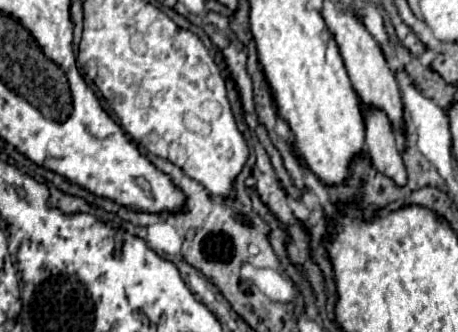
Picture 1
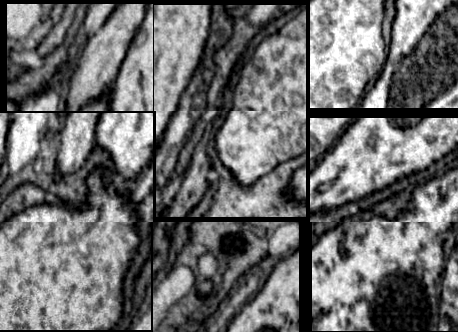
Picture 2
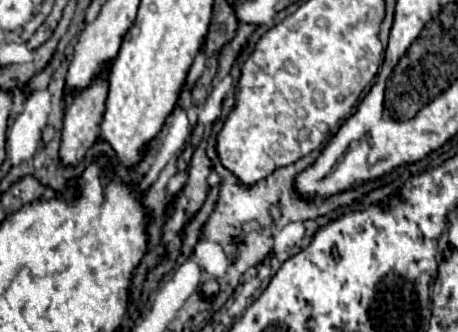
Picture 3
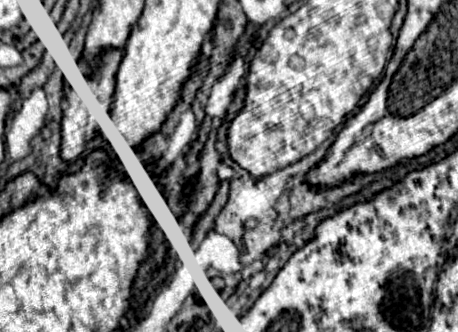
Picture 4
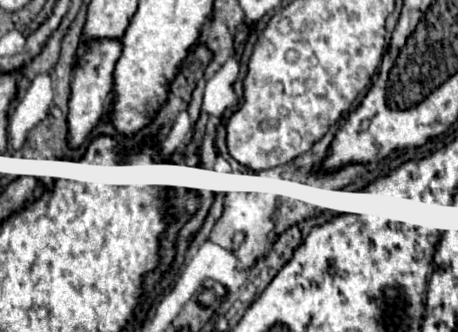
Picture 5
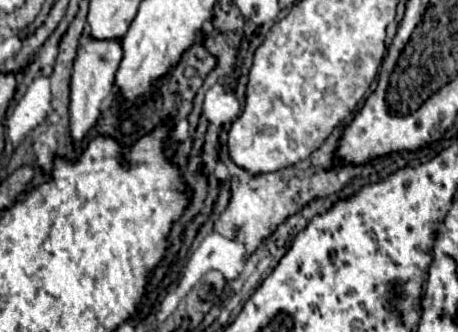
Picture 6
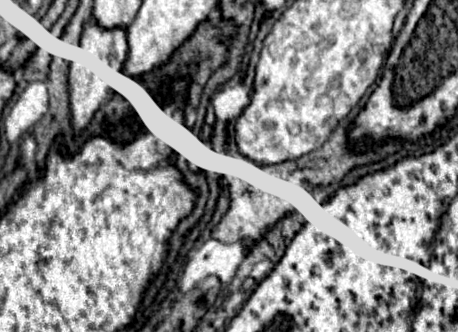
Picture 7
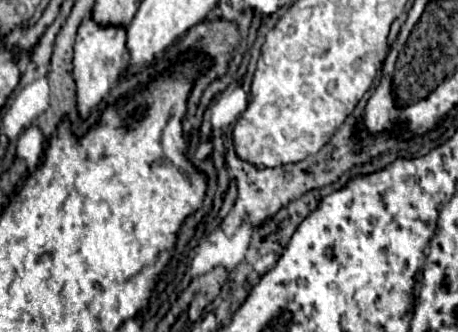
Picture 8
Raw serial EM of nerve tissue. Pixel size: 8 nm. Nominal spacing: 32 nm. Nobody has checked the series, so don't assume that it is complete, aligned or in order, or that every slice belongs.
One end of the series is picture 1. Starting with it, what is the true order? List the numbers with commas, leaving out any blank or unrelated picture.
1, 2, 3, 4, 5, 6, 7, 8

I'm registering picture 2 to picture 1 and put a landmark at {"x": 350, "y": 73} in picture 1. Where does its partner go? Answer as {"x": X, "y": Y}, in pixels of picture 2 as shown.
{"x": 114, "y": 77}

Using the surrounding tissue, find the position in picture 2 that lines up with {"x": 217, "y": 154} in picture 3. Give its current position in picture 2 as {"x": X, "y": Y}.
{"x": 220, "y": 149}

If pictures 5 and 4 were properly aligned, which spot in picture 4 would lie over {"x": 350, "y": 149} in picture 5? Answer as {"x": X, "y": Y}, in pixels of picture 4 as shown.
{"x": 352, "y": 153}

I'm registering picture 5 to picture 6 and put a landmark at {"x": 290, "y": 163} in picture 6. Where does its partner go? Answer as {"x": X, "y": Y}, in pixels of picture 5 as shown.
{"x": 291, "y": 157}

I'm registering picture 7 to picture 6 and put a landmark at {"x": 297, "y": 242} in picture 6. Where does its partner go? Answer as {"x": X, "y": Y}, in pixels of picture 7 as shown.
{"x": 293, "y": 247}

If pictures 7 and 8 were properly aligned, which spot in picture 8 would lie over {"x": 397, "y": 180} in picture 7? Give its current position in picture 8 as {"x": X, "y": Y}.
{"x": 392, "y": 187}

